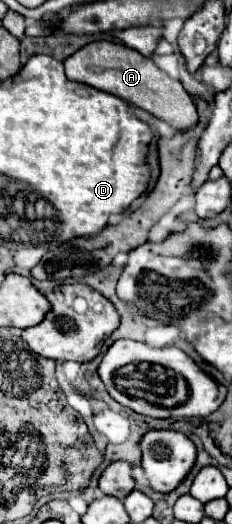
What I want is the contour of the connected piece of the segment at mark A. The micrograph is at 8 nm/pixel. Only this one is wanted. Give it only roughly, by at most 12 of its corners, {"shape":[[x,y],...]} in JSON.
{"shape":[[90,42],[64,62],[70,80],[114,94],[178,132],[196,104],[124,44]]}

